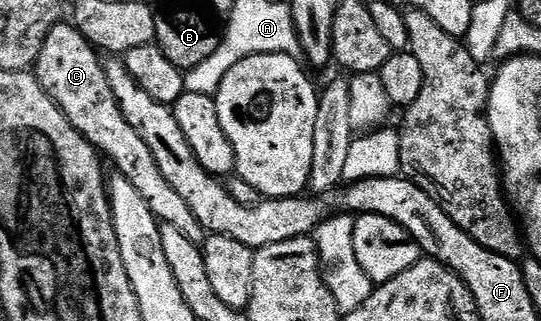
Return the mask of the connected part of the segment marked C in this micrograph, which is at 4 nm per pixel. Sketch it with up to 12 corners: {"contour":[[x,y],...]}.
{"contour":[[56,25],[36,82],[157,221],[206,230],[126,123],[96,46]]}

